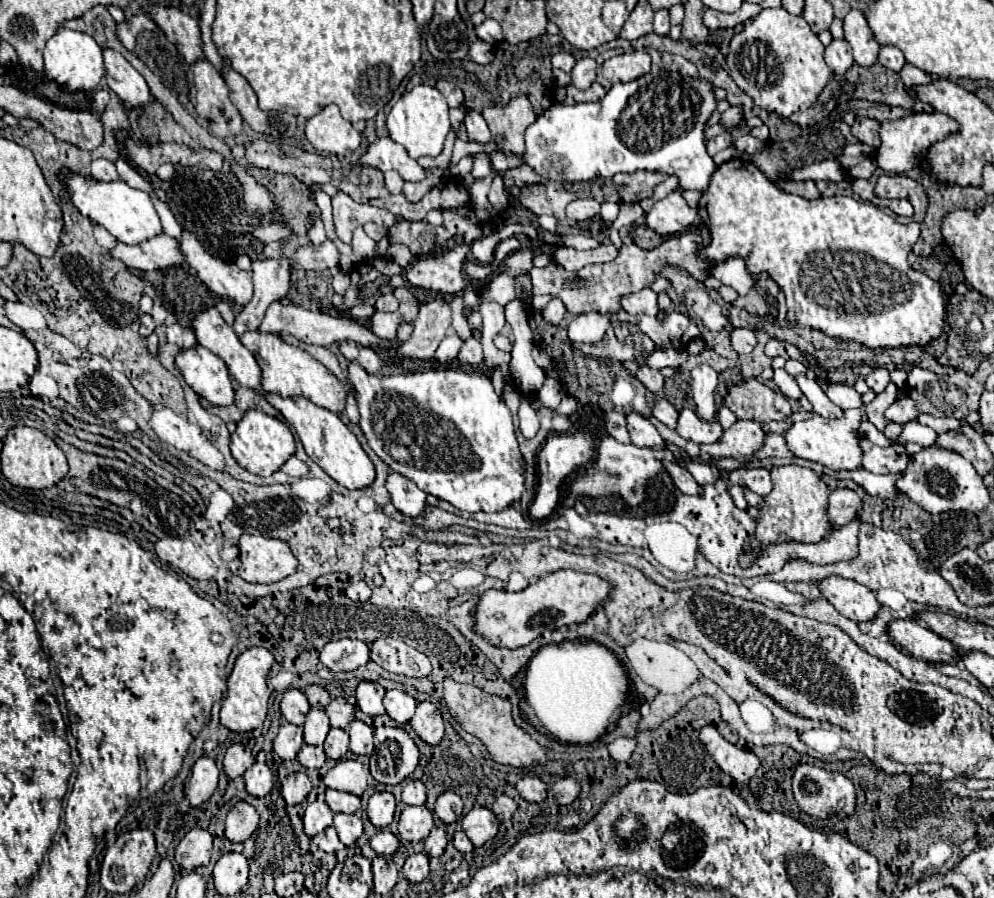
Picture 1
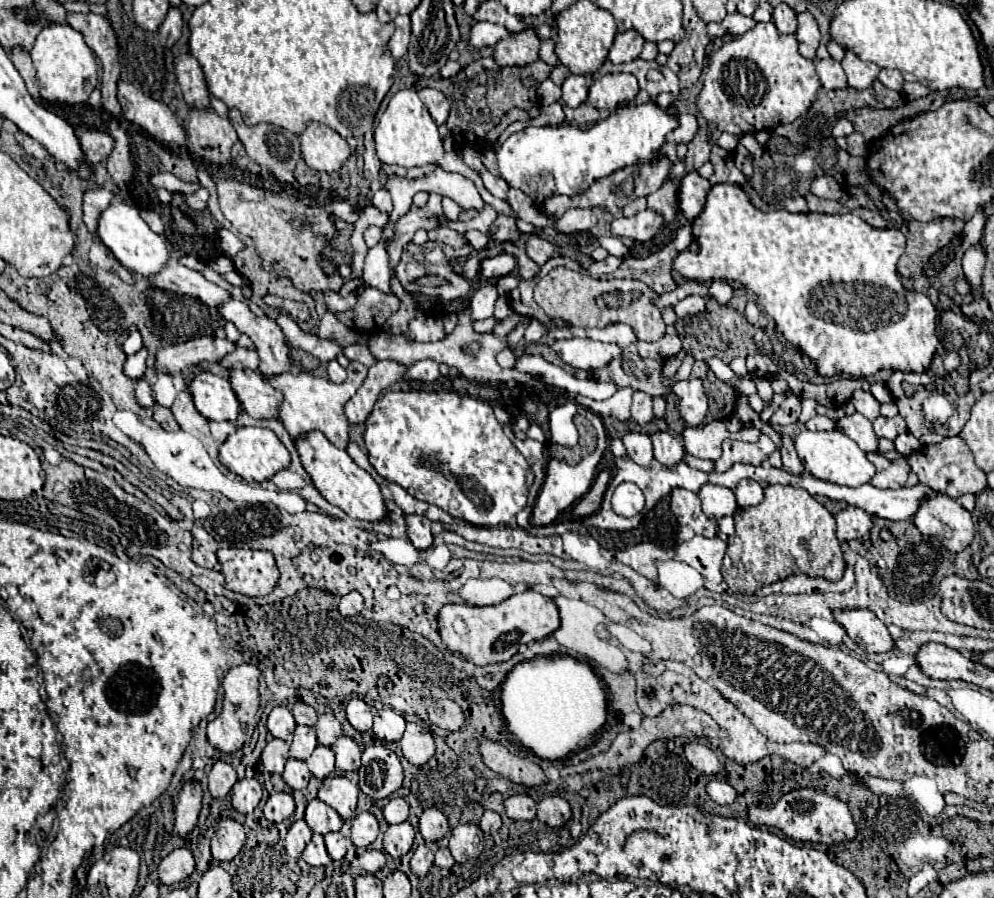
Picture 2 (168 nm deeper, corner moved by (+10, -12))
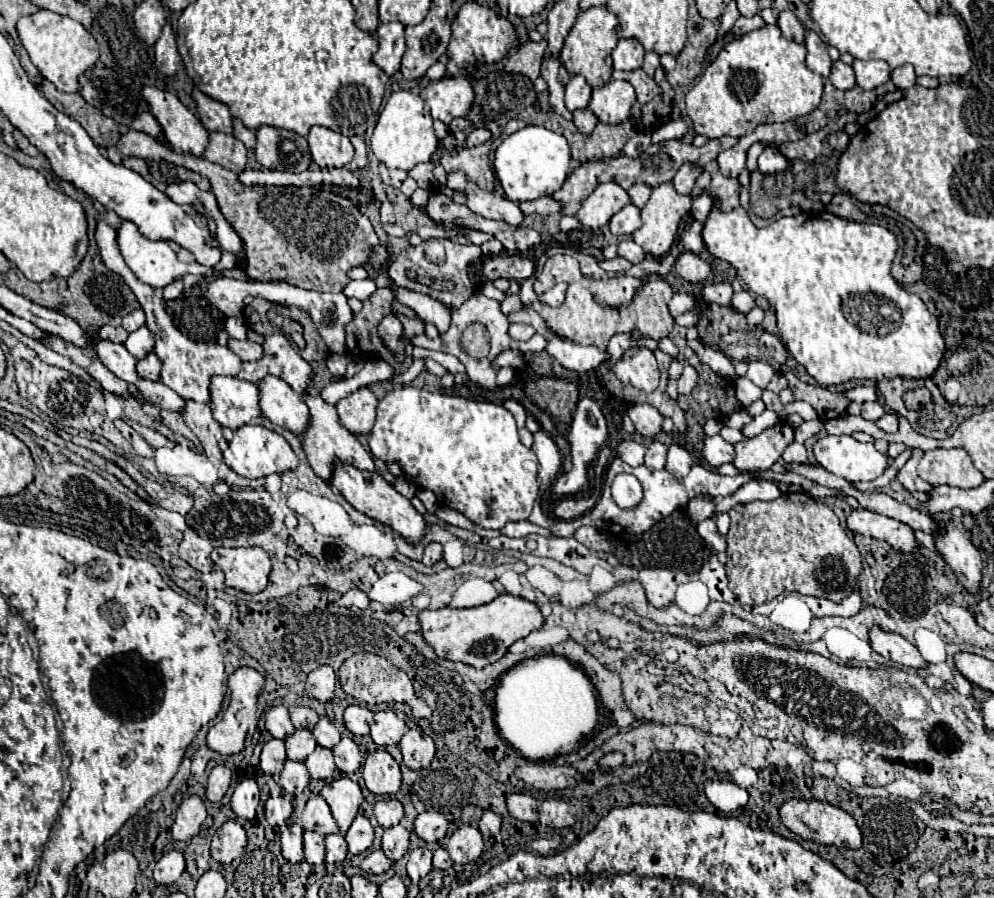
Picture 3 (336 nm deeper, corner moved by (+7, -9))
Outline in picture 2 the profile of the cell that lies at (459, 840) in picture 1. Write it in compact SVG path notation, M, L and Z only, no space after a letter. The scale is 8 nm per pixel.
M438 849L438 851L436 851L434 865L438 865L440 869L450 869L450 867L454 865L454 859L452 859L450 851L448 851L448 849Z

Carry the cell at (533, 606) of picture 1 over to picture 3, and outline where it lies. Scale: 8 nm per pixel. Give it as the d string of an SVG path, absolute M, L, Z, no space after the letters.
M499 594L493 602L475 606L475 608L439 608L439 610L423 610L419 614L421 634L437 652L437 656L465 662L475 668L485 668L497 660L501 660L511 644L539 630L545 622L539 606L521 596Z

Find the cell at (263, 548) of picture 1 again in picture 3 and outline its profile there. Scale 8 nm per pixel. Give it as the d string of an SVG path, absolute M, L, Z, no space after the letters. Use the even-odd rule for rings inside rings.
M217 548L211 560L223 570L225 584L247 594L263 592L273 568L271 556L261 548ZM247 558L247 562L243 560Z

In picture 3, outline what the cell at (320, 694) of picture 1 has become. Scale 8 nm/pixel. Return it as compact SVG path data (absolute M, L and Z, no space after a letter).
M297 706L297 708L291 708L291 722L295 728L307 728L307 730L313 730L315 724L317 724L319 716L313 708L307 708L307 706Z

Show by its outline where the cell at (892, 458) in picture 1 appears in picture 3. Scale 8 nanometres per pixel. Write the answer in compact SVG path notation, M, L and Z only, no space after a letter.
M915 450L913 456L911 456L911 460L909 460L901 470L897 470L897 474L895 474L895 480L897 480L903 488L907 488L909 492L913 492L913 490L929 492L929 490L933 488L931 484L923 482L923 480L917 476L917 462L919 462L919 460L921 460L921 450Z

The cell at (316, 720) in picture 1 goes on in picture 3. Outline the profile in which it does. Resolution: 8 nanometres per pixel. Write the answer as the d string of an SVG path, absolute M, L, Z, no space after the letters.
M295 730L295 734L285 740L289 760L303 762L315 750L315 746L317 746L315 736L309 730Z

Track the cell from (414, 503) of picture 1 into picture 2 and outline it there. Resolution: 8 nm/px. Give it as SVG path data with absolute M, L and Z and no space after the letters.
M406 515L408 523L408 537L416 549L430 549L432 547L432 531L430 525L432 521L428 517L418 517L418 515Z

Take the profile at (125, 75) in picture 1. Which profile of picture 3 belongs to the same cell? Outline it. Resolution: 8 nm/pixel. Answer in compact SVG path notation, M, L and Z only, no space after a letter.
M155 86L141 88L143 100L149 104L151 114L157 118L157 122L163 128L163 134L167 142L181 152L201 156L209 138L205 126L199 122L199 118L189 112L175 94L159 90Z

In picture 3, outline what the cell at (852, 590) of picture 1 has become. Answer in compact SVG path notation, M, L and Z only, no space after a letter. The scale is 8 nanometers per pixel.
M871 626L869 640L871 640L871 648L877 654L881 654L883 658L889 658L893 662L899 662L899 664L911 666L911 668L923 668L927 664L921 658L919 650L909 640L905 640L901 634L887 632L879 626Z

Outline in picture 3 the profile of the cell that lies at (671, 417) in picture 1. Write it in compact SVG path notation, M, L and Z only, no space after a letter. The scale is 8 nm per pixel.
M669 444L667 446L667 460L665 460L665 470L669 470L675 478L685 478L685 474L689 474L693 460L689 456L689 452L679 446L679 444Z

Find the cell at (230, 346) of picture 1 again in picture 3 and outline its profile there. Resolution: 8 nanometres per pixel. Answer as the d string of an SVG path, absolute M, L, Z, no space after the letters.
M271 374L259 380L257 386L261 392L261 414L273 424L297 436L303 436L309 422L309 408L305 406L305 402L301 402L301 394L297 394L287 382Z

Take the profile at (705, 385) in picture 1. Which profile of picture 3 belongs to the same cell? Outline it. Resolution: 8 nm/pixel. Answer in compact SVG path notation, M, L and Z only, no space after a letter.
M685 366L683 368L683 374L681 374L681 378L679 378L679 392L683 392L683 394L687 394L687 392L693 392L693 388L697 386L697 372L695 372L695 368L693 366Z

